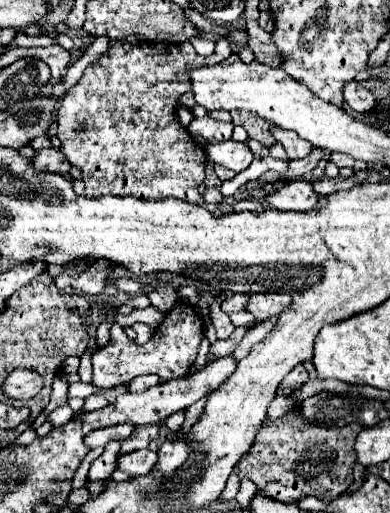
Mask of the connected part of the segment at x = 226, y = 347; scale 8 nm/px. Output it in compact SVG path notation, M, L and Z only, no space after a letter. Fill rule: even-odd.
M237 327L229 339L223 339L223 341L215 341L215 343L211 343L209 355L213 355L213 357L225 357L225 355L231 355L231 353L235 351L237 343L243 339L245 331L247 331L245 327Z

